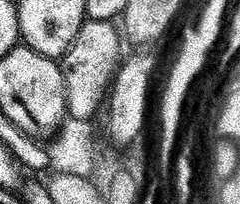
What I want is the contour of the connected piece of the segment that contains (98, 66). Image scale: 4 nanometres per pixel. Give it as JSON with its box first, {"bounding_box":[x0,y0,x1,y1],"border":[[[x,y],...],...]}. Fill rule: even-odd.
{"bounding_box":[61,20,121,121],"border":[[[88,20],[79,30],[73,46],[61,61],[63,80],[66,85],[67,112],[69,117],[91,121],[100,103],[104,102],[108,87],[118,68],[121,56],[120,32],[112,22]]]}

